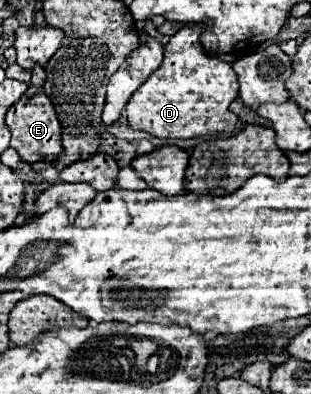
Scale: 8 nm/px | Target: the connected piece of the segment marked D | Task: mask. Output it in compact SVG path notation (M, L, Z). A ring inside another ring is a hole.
M185 25L179 29L169 43L165 45L165 57L161 67L151 73L151 77L131 95L127 101L127 121L133 129L147 131L153 137L161 139L191 139L191 137L201 137L201 135L211 135L211 133L231 133L235 131L237 125L237 115L229 111L229 103L237 99L237 75L233 73L229 63L219 61L217 57L209 57L203 53L199 37L203 33L203 25Z

